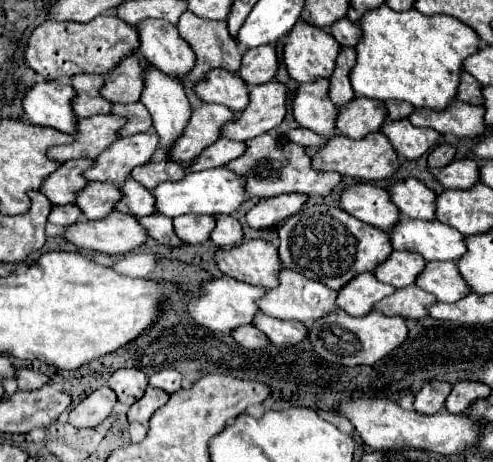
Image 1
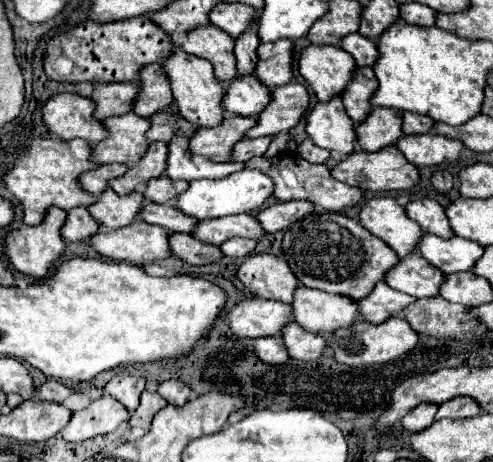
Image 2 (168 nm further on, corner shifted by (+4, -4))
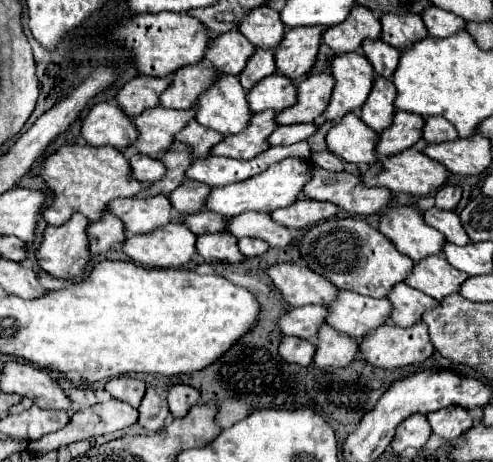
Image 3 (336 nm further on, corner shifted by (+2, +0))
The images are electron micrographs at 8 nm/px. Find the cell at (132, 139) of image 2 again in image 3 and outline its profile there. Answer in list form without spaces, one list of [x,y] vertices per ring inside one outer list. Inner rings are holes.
[[[162,107],[146,109],[144,113],[132,119],[132,123],[138,129],[138,141],[130,143],[128,149],[136,149],[142,155],[158,159],[166,151],[166,145],[170,145],[170,141],[174,139],[174,133],[178,133],[178,129],[182,129],[182,125],[186,125],[188,119],[194,119],[192,109],[188,111],[172,111]]]

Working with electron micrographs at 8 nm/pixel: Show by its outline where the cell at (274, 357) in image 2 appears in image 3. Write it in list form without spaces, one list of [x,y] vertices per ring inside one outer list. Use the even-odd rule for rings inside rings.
[[[282,337],[278,345],[278,353],[284,361],[288,363],[298,363],[298,365],[310,365],[312,355],[314,355],[314,345],[310,341],[304,341],[300,337]]]

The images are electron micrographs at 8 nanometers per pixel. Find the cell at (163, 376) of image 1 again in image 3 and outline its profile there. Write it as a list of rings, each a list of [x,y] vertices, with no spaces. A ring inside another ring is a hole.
[[[176,383],[168,389],[168,405],[170,405],[170,413],[174,417],[184,417],[188,413],[188,409],[198,401],[200,393],[192,387],[192,385],[184,385],[184,383]]]

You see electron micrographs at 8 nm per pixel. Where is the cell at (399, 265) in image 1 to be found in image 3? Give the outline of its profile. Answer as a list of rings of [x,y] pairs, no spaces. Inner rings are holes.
[[[430,255],[414,265],[404,283],[440,301],[450,293],[458,293],[466,279],[468,275],[454,269],[442,255]]]

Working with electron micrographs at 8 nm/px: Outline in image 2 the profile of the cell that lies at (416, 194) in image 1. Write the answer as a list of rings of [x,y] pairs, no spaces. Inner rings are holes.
[[[420,199],[406,205],[406,215],[416,221],[426,233],[438,235],[438,237],[454,237],[452,227],[448,223],[448,217],[444,213],[444,207],[434,199]]]

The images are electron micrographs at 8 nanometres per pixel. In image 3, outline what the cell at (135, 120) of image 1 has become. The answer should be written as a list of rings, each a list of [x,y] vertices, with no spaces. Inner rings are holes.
[[[194,119],[188,121],[186,127],[174,135],[176,141],[180,141],[192,149],[194,157],[204,157],[206,153],[210,153],[210,145],[216,145],[218,141],[222,141],[222,137],[224,137],[222,133],[204,127]]]

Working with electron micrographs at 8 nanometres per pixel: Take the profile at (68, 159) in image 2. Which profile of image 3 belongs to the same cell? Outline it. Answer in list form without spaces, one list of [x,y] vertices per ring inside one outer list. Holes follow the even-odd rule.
[[[62,145],[42,161],[38,175],[50,195],[50,205],[42,209],[42,217],[48,225],[62,225],[76,211],[96,221],[108,201],[116,197],[134,197],[142,189],[142,185],[130,177],[130,165],[124,153],[108,145]]]

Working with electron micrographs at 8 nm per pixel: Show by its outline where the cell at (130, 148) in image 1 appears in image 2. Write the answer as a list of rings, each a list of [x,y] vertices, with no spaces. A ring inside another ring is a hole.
[[[160,141],[152,143],[148,153],[134,167],[128,167],[124,177],[118,177],[118,179],[110,181],[110,187],[118,195],[132,193],[138,185],[146,185],[150,179],[156,179],[164,173],[166,157],[168,157],[168,145],[164,145]]]

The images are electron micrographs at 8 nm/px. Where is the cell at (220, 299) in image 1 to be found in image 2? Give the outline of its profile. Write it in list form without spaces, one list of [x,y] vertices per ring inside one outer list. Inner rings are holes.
[[[248,297],[226,313],[226,321],[240,337],[280,337],[294,315],[292,307],[282,301]]]

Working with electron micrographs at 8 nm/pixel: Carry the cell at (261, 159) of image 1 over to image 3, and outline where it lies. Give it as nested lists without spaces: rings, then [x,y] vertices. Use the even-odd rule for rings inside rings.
[[[322,167],[312,171],[310,181],[304,185],[302,193],[308,199],[330,201],[352,215],[372,215],[378,213],[390,201],[390,191],[382,187],[366,187],[360,177],[342,173],[330,173]]]

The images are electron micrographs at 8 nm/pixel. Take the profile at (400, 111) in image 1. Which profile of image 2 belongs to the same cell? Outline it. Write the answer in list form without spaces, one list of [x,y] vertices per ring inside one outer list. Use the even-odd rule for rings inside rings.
[[[404,113],[404,125],[402,125],[404,135],[424,135],[430,133],[432,127],[434,127],[432,117],[424,117],[418,113]]]

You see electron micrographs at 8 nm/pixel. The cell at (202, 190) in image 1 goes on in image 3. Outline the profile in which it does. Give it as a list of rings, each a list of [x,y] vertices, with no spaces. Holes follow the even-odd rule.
[[[290,157],[276,165],[270,165],[266,171],[258,173],[256,177],[250,177],[226,187],[212,187],[210,195],[206,197],[204,209],[230,218],[239,215],[242,211],[270,213],[278,207],[288,207],[292,205],[292,201],[296,201],[296,195],[302,191],[302,185],[310,179],[310,167],[312,167],[310,159]]]

